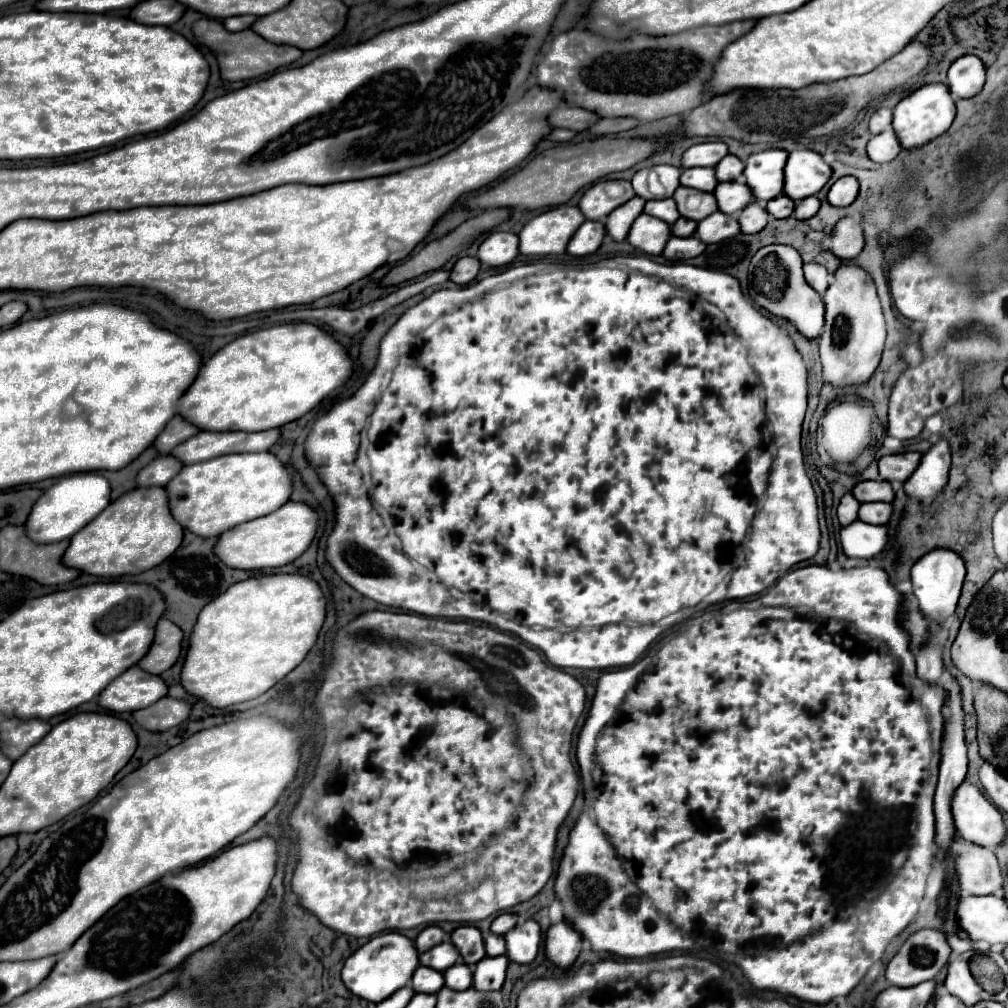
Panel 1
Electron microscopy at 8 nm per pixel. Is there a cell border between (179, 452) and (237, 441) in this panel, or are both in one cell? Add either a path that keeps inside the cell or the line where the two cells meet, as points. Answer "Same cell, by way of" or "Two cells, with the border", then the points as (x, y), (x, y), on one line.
Same cell, by way of (186, 454)

